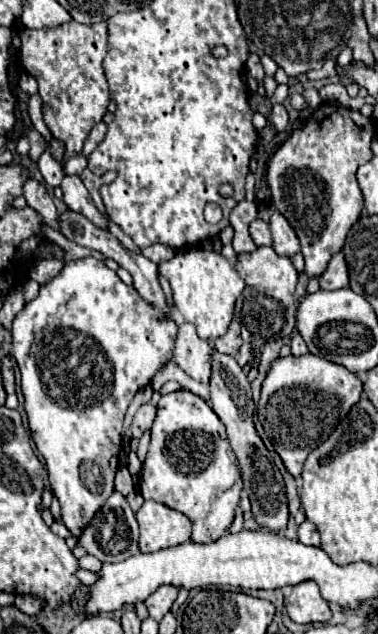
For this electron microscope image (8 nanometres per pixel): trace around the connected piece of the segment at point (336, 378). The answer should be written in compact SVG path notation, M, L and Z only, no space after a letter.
M312 353L302 357L278 357L272 363L262 385L258 417L276 453L282 457L286 469L296 479L302 473L302 465L308 453L326 441L326 437L330 437L348 411L360 401L360 395L362 381L354 373L342 369L342 365L314 357Z

